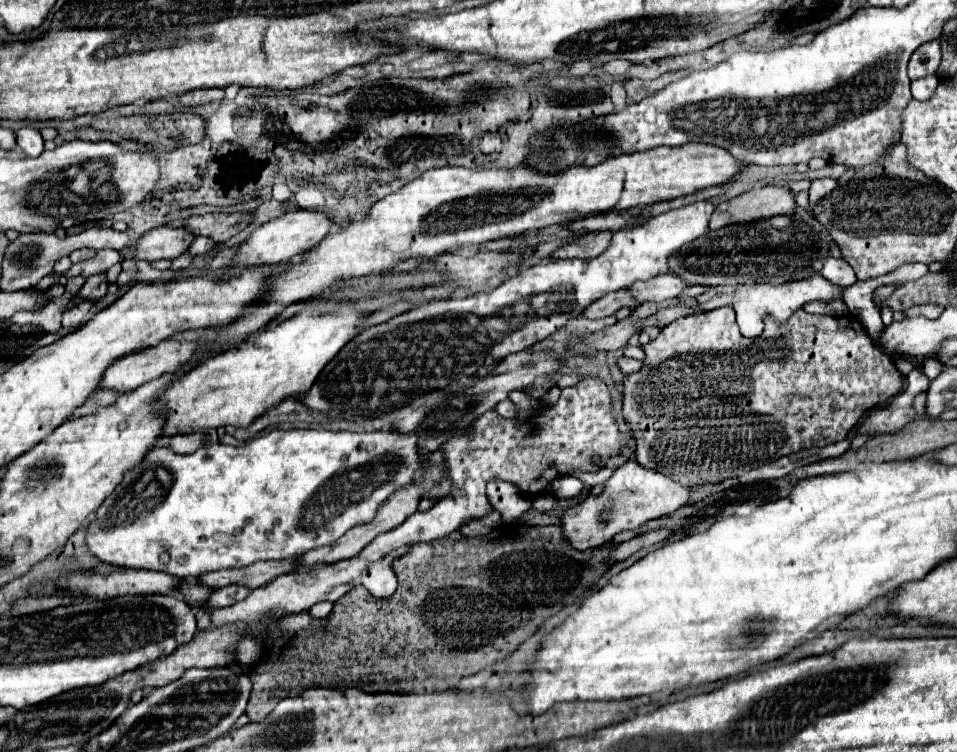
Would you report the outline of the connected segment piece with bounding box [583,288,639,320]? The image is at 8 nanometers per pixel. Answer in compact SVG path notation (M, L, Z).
M623 288L623 290L617 290L617 292L609 292L609 296L603 296L601 300L589 304L589 308L585 308L583 316L585 318L605 318L605 316L613 316L621 306L629 306L631 310L637 308L639 304L631 298L629 290Z

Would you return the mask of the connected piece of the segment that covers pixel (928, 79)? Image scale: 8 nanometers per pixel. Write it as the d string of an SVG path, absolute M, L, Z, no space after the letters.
M925 76L925 78L919 78L919 80L913 80L911 82L911 94L915 100L929 100L929 96L935 92L939 84L939 78L937 76Z

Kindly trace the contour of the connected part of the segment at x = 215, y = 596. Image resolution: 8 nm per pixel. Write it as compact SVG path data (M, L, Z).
M229 584L225 588L215 590L209 596L209 604L217 608L225 608L229 604L237 604L237 600L245 600L247 594L249 594L249 588L245 588L243 584Z

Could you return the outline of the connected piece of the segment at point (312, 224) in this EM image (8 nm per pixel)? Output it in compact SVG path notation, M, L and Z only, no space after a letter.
M291 210L285 212L279 218L269 220L267 224L259 226L247 242L241 244L241 250L237 254L235 264L229 270L241 270L249 266L261 266L261 264L281 264L283 260L291 260L293 256L299 256L307 252L309 248L317 246L331 230L333 220L329 214L315 212L315 210Z

